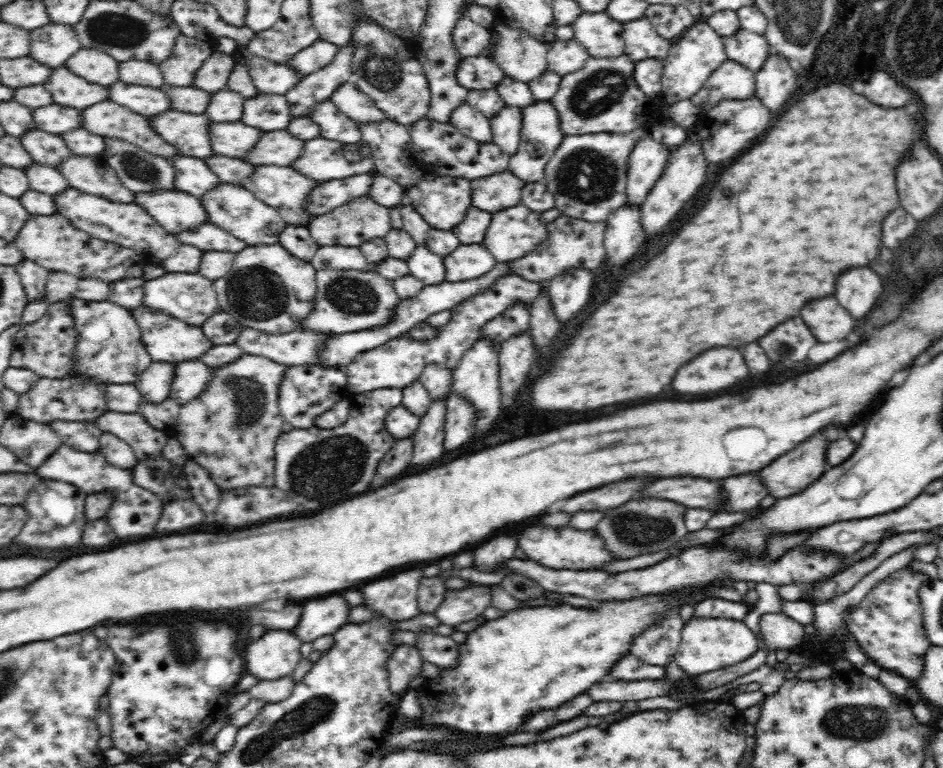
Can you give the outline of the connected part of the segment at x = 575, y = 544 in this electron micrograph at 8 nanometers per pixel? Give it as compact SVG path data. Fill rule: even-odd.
M540 524L540 526L526 528L522 534L517 536L517 543L530 560L554 570L599 569L604 564L616 560L616 557L604 547L604 540L594 529L579 530L568 527L568 525L552 528Z

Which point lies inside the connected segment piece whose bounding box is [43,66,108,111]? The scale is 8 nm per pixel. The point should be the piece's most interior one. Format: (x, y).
(67, 89)

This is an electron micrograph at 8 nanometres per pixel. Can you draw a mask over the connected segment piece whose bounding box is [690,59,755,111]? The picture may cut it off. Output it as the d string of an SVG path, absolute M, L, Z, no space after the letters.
M725 60L704 83L702 89L691 96L691 101L702 111L706 111L724 99L742 100L755 94L755 72L733 60Z

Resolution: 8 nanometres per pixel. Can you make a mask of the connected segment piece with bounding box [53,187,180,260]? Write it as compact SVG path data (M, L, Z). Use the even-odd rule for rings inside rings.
M72 189L64 190L53 196L55 200L56 213L68 218L78 230L86 232L100 238L104 242L116 242L124 248L132 248L136 252L152 252L158 258L168 258L174 256L180 242L168 234L166 230L152 218L144 207L134 203L118 203L112 202L106 198L101 198L92 194L81 193L80 190Z

